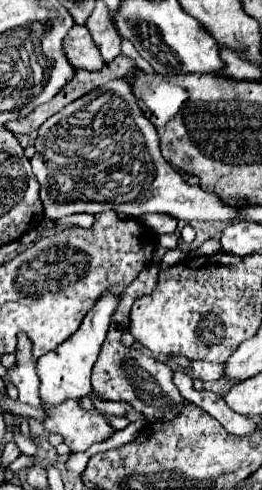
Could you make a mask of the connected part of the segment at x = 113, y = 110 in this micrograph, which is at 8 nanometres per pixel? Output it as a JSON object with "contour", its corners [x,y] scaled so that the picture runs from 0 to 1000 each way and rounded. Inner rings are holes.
{"contour":[[[412,165],[405,178],[374,178],[298,206],[252,214],[229,231],[191,239],[153,263],[137,284],[137,316],[122,320],[122,345],[160,378],[153,406],[168,439],[183,447],[237,447],[282,435],[389,435],[443,431],[496,443],[542,435],[634,435],[695,451],[847,451],[885,455],[916,439],[916,422],[863,418],[824,394],[786,394],[763,382],[718,378],[695,357],[618,320],[611,284],[588,255],[527,218],[496,165]],[[298,394],[328,398],[328,410],[298,406]]]}

